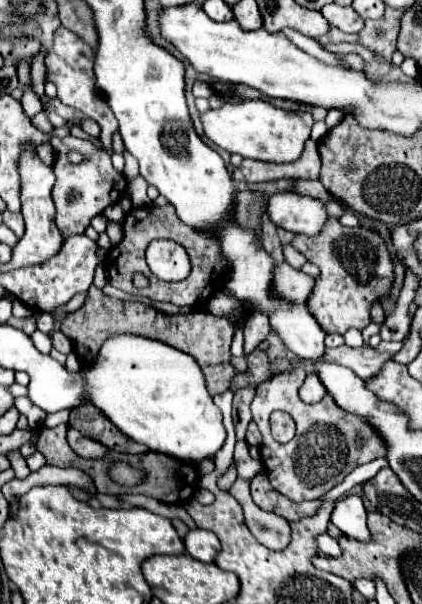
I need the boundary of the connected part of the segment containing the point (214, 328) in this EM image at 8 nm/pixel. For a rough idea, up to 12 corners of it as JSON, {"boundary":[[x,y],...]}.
{"boundary":[[105,296],[65,316],[83,368],[119,334],[187,352],[211,396],[229,388],[233,326],[209,312],[165,314]]}

